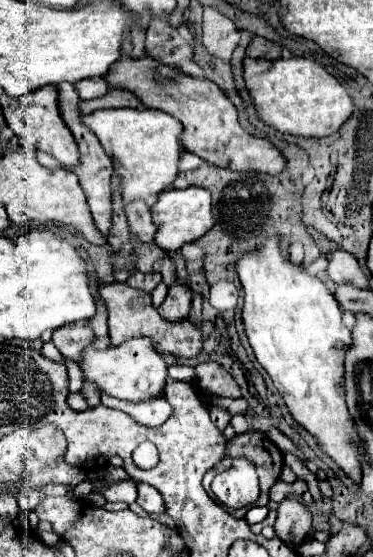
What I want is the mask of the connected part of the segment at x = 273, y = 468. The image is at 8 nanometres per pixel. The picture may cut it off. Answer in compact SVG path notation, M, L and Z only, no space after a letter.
M249 430L245 434L239 434L229 440L227 448L227 460L229 458L247 458L255 464L259 474L259 486L261 496L255 504L267 506L269 504L269 490L279 480L279 472L283 468L283 454L273 444L273 440L259 430Z

